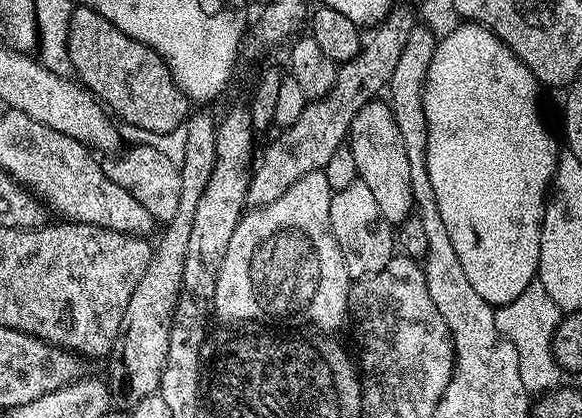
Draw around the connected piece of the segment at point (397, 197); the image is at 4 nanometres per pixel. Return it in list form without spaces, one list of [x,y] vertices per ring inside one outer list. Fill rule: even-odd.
[[[374,100],[367,103],[355,116],[347,137],[351,152],[355,152],[357,177],[367,184],[379,203],[379,212],[390,224],[399,224],[414,213],[415,203],[411,192],[411,164],[407,164],[407,152],[403,148],[403,136],[399,136],[399,124],[393,119],[393,109],[388,101]]]

